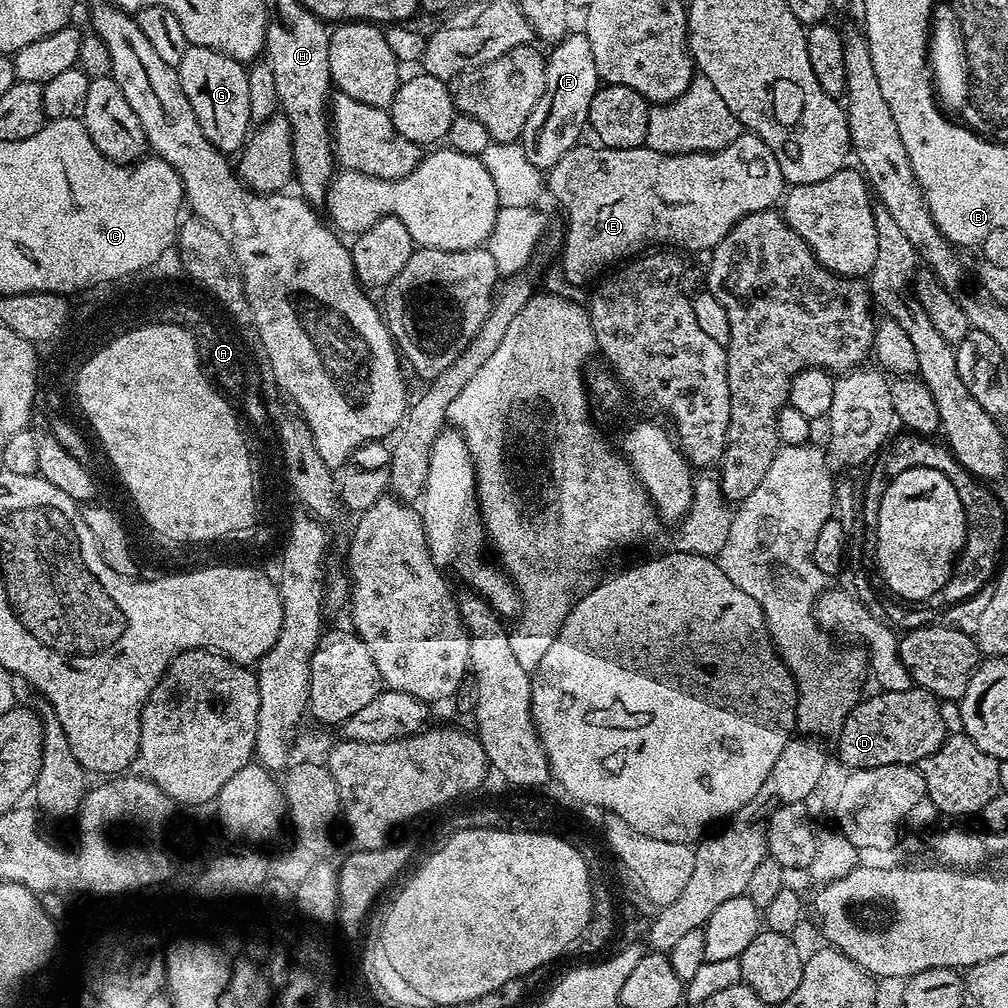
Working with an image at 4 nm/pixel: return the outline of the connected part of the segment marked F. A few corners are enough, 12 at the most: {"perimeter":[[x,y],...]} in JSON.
{"perimeter":[[590,42],[551,45],[518,143],[552,168],[581,143],[602,86]]}

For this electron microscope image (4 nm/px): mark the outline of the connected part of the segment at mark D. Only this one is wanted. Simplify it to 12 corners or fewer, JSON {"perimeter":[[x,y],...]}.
{"perimeter":[[925,688],[877,691],[835,737],[845,769],[919,765],[944,744]]}

